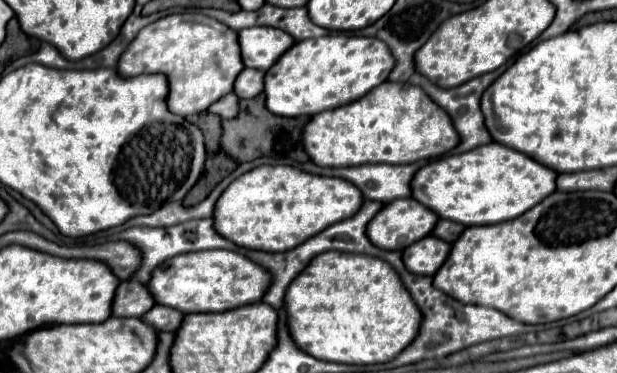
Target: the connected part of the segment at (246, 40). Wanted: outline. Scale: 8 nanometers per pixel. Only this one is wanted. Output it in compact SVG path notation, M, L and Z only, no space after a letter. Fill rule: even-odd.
M253 26L237 32L245 68L267 70L295 40L279 28Z

